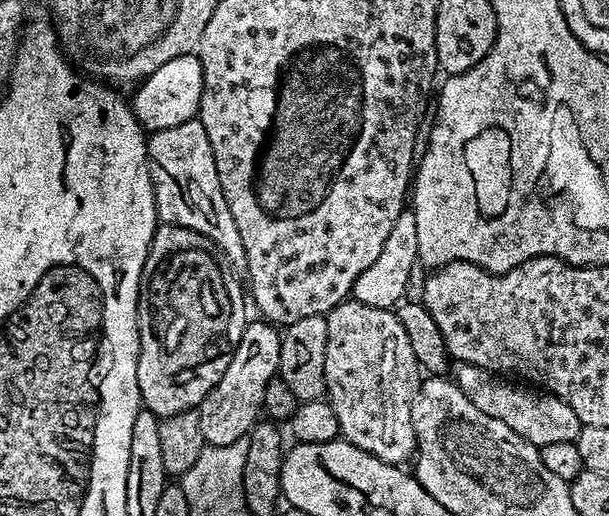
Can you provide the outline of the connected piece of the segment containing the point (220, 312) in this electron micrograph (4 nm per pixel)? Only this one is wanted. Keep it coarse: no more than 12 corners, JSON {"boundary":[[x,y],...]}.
{"boundary":[[162,223],[138,286],[141,406],[193,411],[248,322],[231,260]]}

